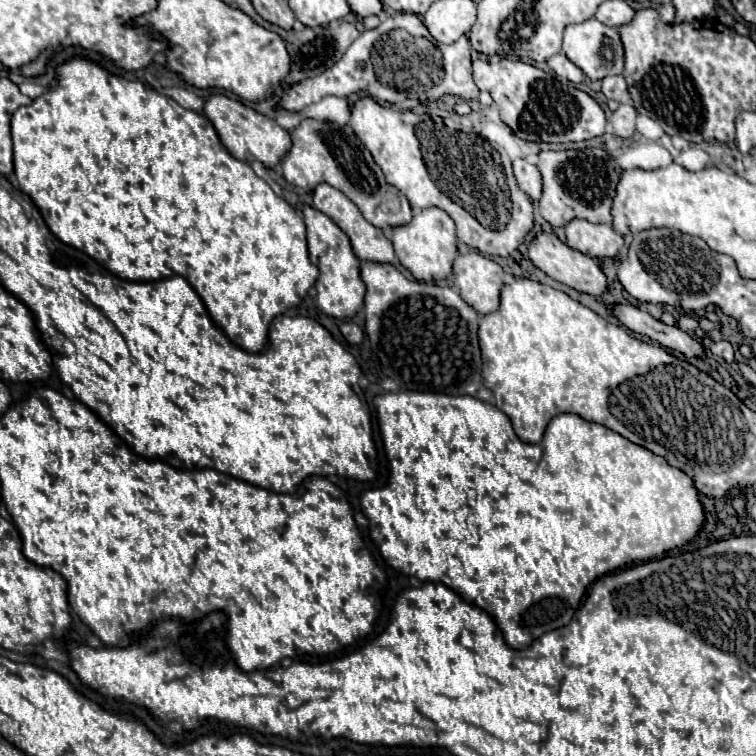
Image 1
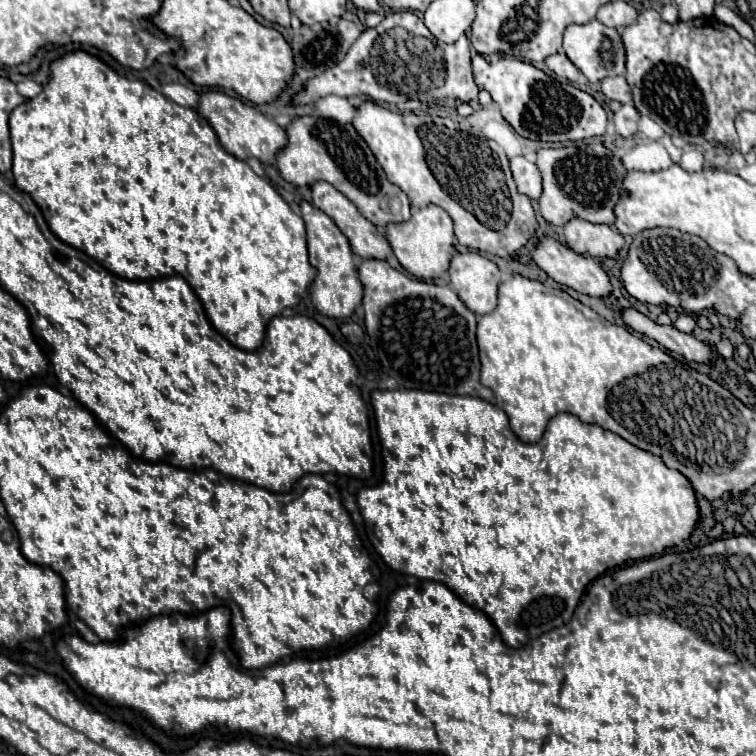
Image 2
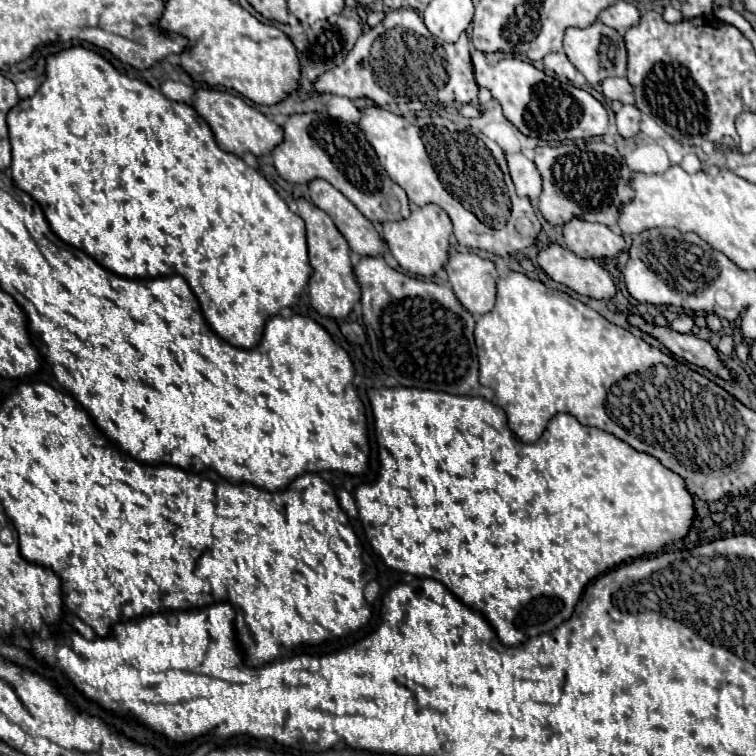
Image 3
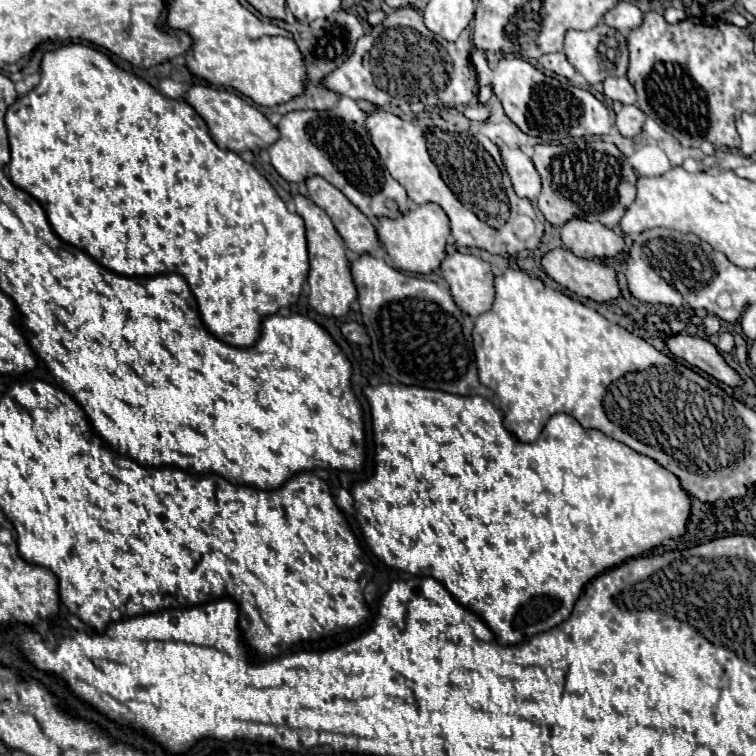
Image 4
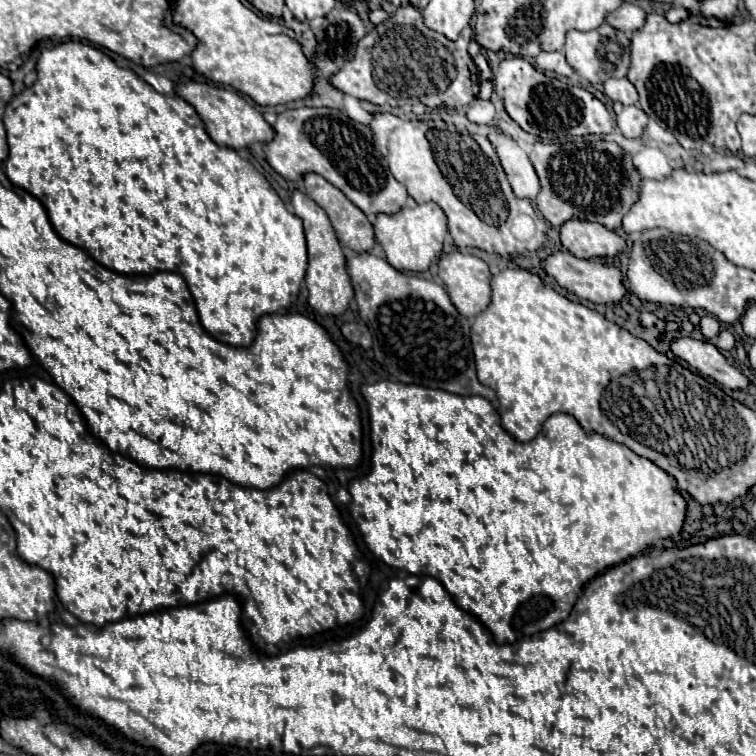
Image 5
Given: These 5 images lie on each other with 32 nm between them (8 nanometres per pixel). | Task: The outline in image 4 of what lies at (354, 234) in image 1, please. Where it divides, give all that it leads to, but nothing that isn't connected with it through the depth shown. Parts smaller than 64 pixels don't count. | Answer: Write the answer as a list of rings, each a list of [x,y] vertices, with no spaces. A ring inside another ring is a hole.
[[[322,176],[306,178],[306,188],[310,200],[330,216],[348,250],[368,254],[380,246],[374,224],[338,188],[334,188]]]

